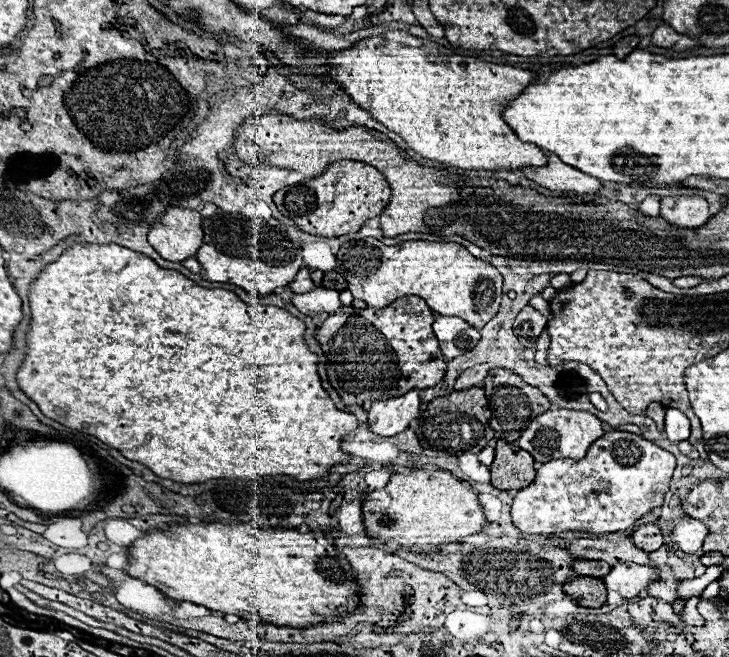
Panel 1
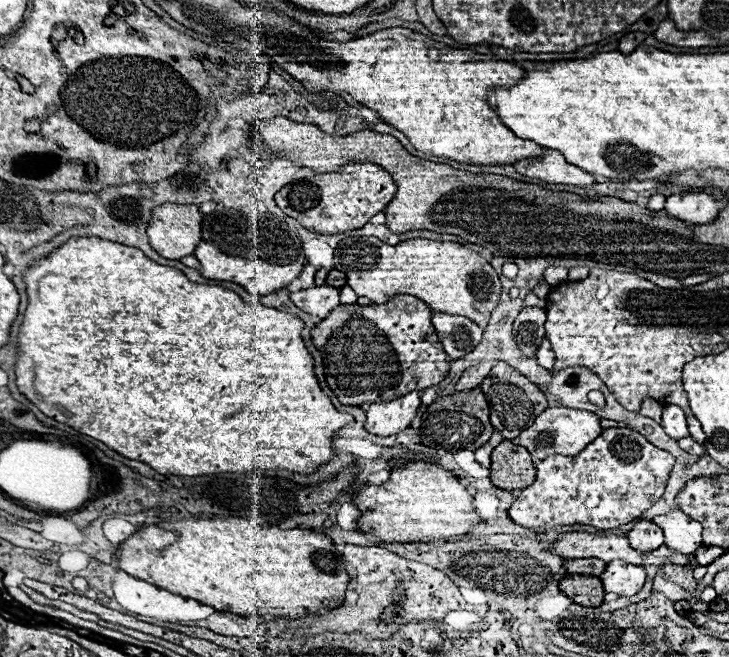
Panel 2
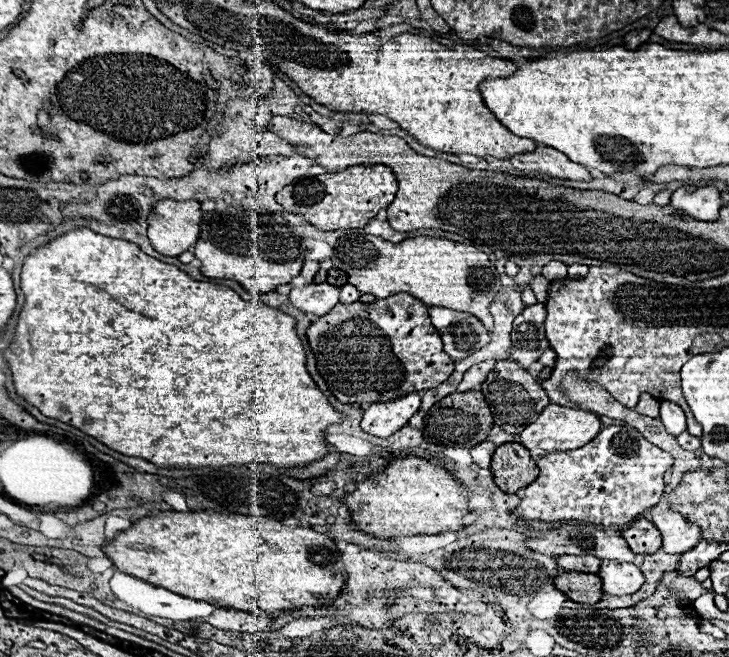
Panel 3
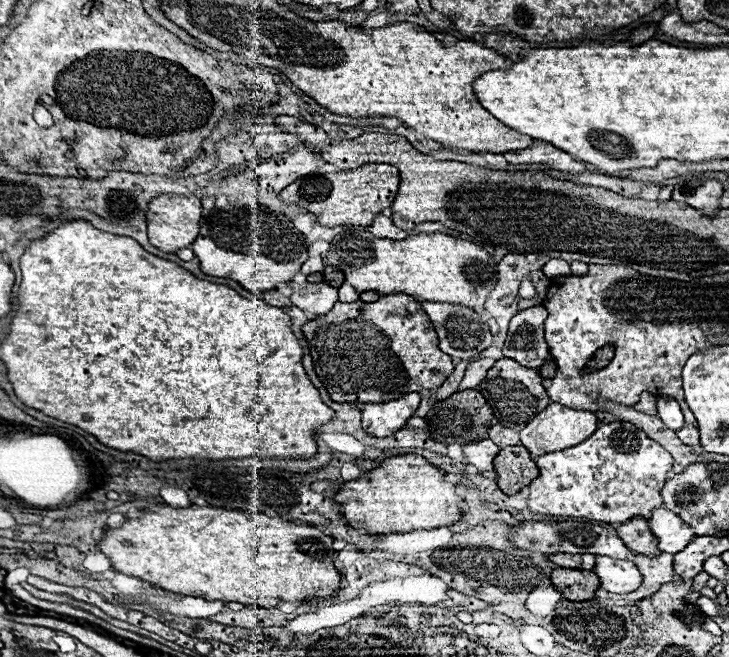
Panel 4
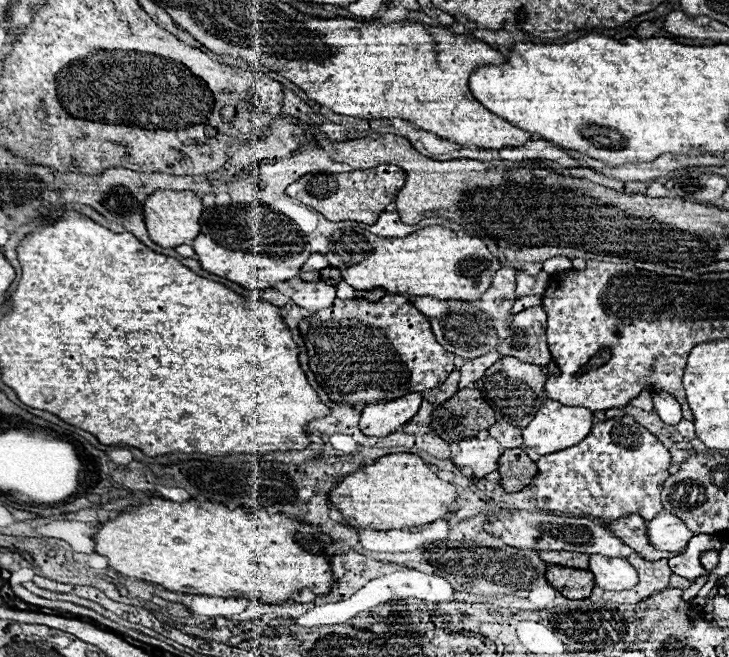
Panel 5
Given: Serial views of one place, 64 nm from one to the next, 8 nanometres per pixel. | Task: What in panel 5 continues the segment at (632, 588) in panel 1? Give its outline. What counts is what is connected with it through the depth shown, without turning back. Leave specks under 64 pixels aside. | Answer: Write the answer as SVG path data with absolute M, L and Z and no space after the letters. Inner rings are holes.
M590 556L590 568L596 576L596 586L602 590L630 590L638 584L638 572L626 558L606 558L606 556Z

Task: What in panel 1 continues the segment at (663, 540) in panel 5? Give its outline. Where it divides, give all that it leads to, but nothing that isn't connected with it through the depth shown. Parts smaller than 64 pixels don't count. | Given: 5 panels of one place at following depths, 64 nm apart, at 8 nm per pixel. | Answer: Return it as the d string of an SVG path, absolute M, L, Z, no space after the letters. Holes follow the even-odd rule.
M682 518L676 522L674 530L672 530L672 542L676 546L680 546L682 552L686 554L696 554L702 550L702 542L708 534L708 528L694 518Z

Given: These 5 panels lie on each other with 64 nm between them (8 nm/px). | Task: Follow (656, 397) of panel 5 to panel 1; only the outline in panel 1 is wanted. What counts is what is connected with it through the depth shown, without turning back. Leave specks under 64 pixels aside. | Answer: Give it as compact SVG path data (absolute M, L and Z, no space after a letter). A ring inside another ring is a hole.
M668 408L666 410L666 430L664 432L666 432L668 440L672 440L672 442L688 440L688 436L690 436L690 422L684 416L684 412Z

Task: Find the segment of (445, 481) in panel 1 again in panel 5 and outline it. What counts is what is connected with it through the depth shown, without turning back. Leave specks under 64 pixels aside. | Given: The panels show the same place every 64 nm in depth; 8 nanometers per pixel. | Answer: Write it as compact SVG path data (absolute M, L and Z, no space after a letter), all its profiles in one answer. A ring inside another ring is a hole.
M388 454L340 480L330 492L330 502L354 528L402 530L432 524L452 514L450 506L456 502L456 492L454 484L440 480L420 456Z

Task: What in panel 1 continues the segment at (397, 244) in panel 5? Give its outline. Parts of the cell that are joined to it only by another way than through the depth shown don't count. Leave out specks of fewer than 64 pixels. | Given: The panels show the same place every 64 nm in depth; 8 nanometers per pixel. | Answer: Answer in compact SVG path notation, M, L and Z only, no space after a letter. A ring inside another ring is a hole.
M376 238L348 240L338 250L336 262L338 262L336 270L340 270L346 276L348 290L352 292L352 296L356 300L364 300L372 308L386 308L402 296L420 296L428 302L434 314L464 318L470 326L480 330L492 320L492 316L498 312L498 306L500 306L500 294L502 294L500 272L488 262L474 258L462 244L456 244L456 242L414 240L414 242L400 242L396 246L384 246Z

